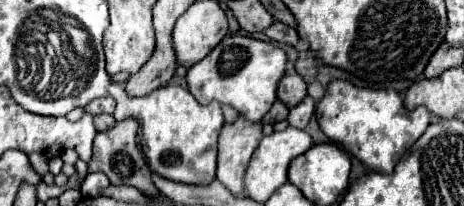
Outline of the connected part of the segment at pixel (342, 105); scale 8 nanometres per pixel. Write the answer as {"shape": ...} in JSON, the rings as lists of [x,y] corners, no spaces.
{"shape":[[[336,78],[328,84],[324,98],[316,102],[316,118],[322,132],[352,152],[368,170],[390,174],[402,154],[424,134],[432,114],[424,106],[406,110],[394,90],[358,88],[348,80]]]}

